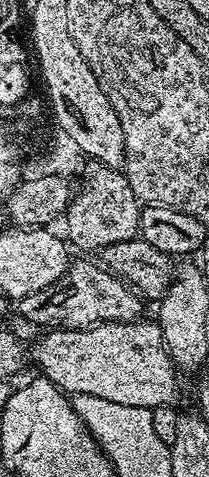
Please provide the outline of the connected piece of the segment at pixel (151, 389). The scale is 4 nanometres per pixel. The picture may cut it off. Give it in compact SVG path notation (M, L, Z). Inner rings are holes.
M152 319L108 320L89 328L54 328L46 331L31 344L31 360L37 363L42 377L66 394L107 398L107 402L119 402L119 406L139 406L155 409L173 404L177 396L179 369L169 357L161 325Z

